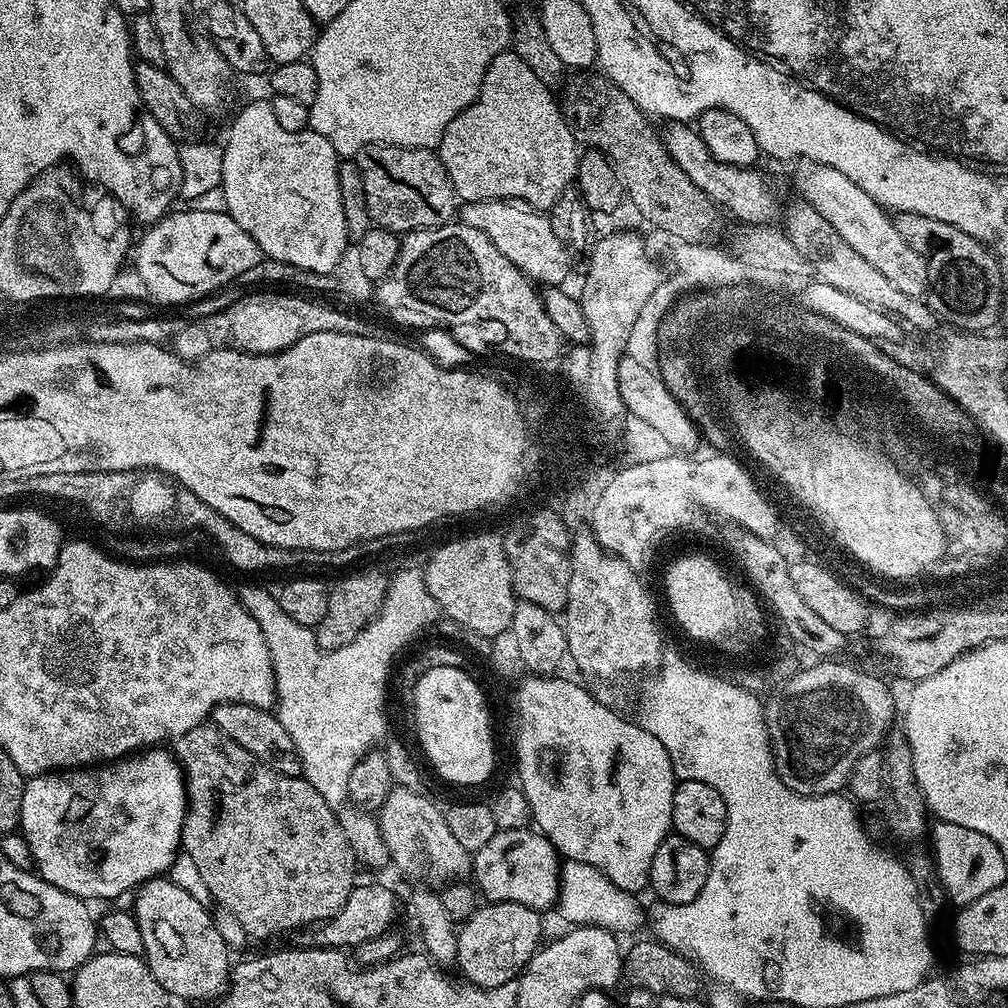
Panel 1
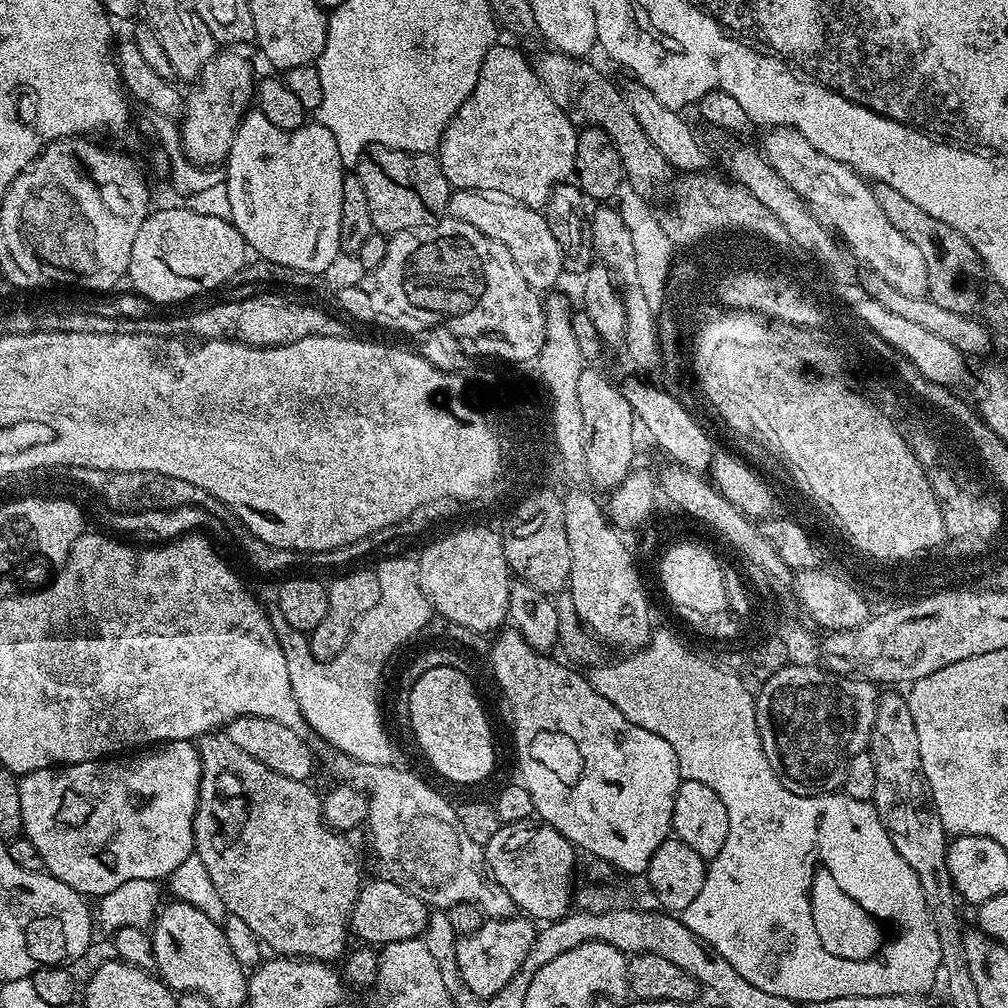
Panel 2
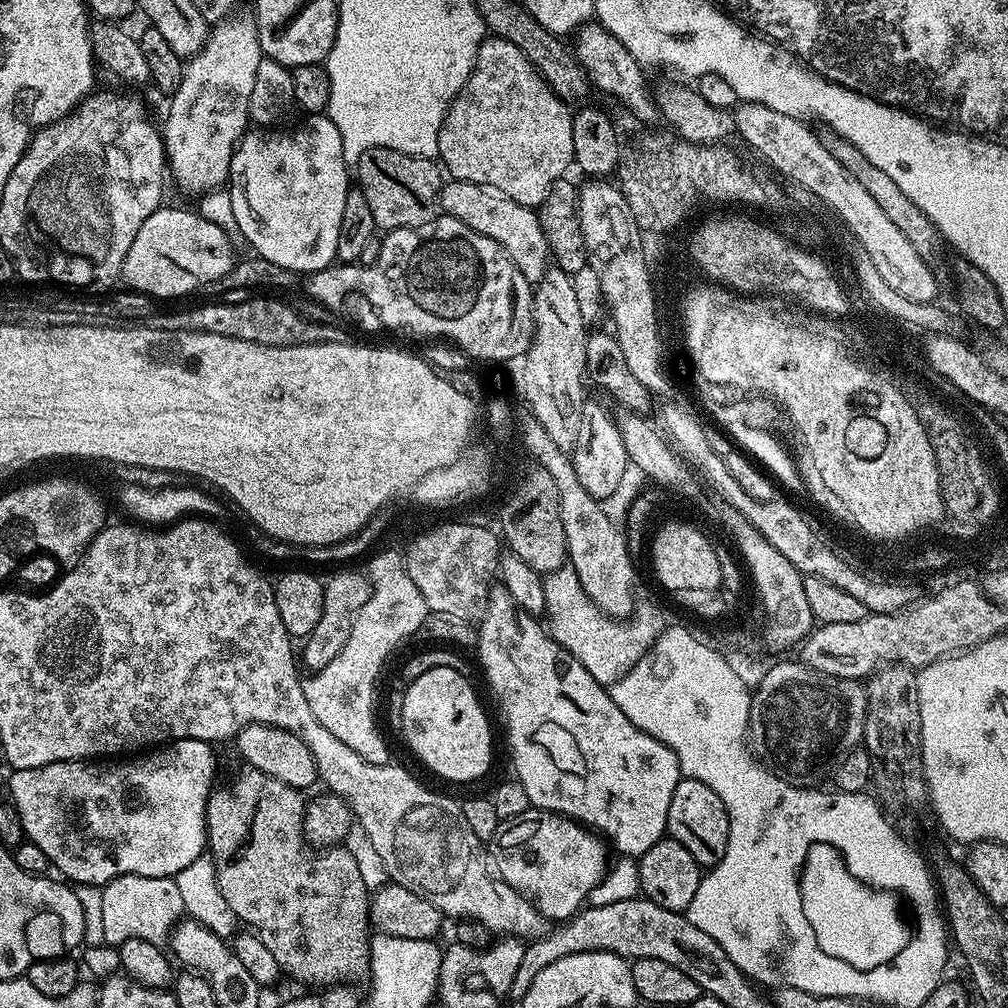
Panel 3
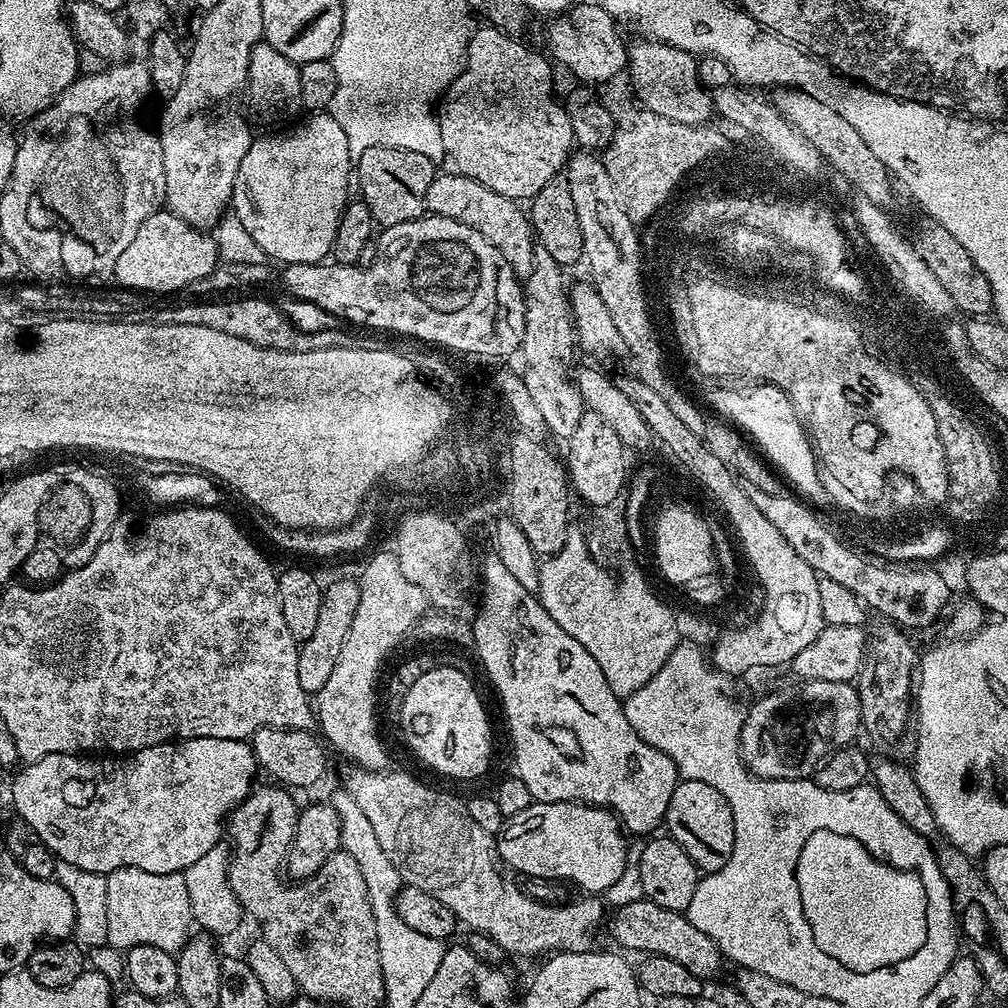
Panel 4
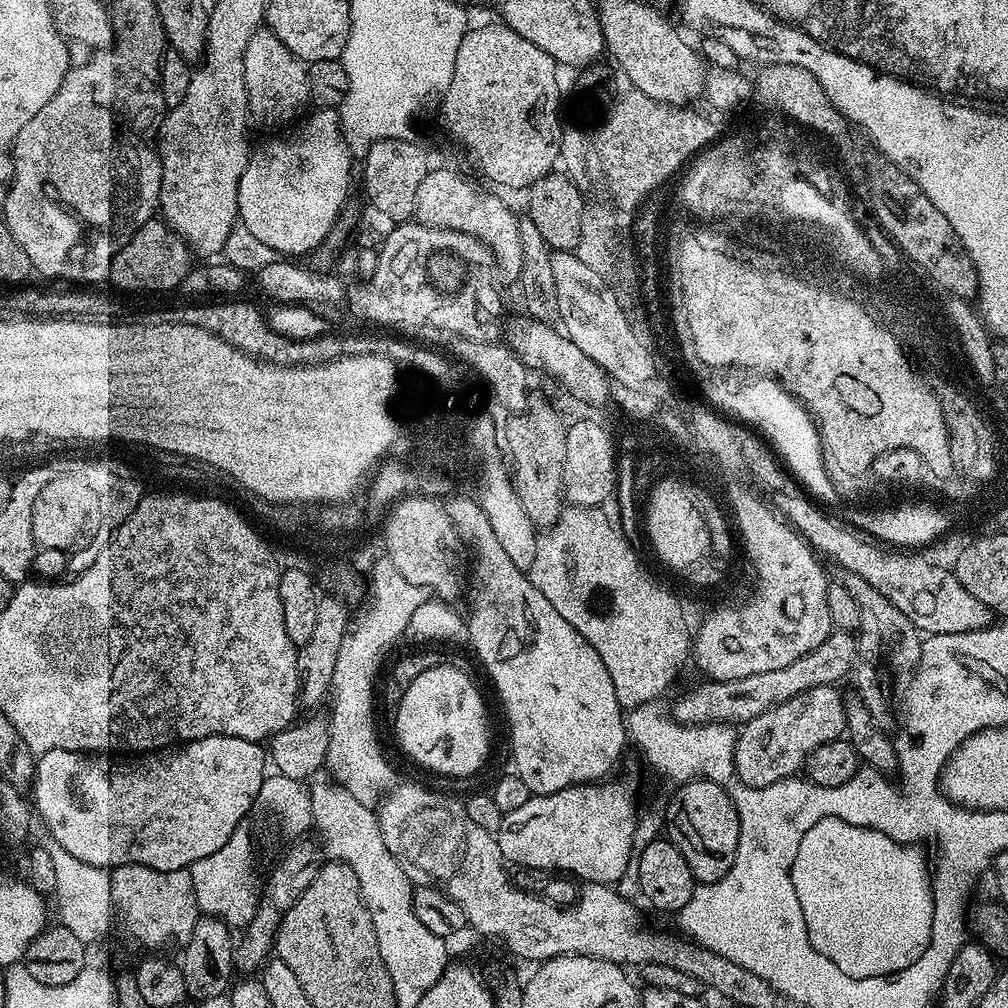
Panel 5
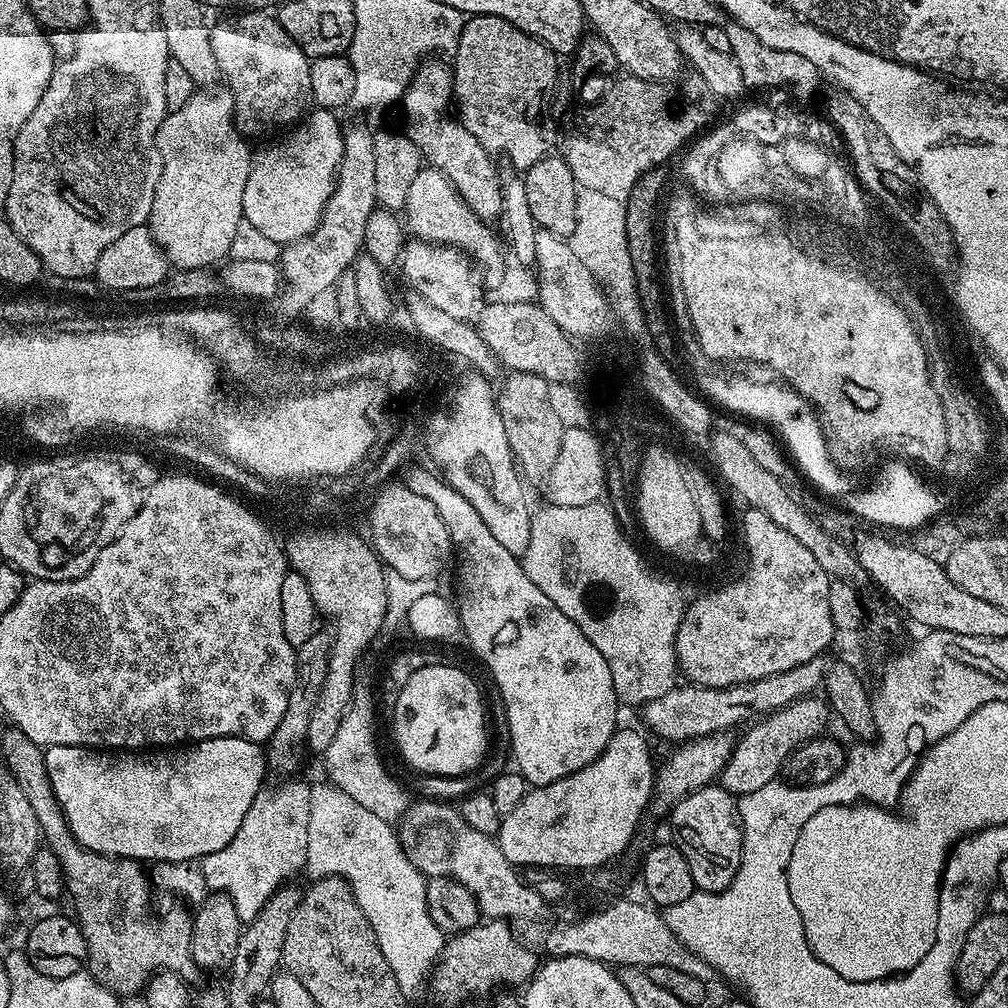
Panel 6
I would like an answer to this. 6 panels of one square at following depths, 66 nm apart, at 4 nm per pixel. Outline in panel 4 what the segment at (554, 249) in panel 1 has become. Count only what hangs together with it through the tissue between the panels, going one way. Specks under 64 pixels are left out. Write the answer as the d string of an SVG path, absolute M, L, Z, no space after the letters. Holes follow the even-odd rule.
M448 170L445 176L444 173L437 174L432 179L424 203L431 215L445 216L478 230L478 234L485 236L510 262L514 274L521 282L530 276L534 250L538 244L529 217L517 201L490 190L490 186L482 186L482 182L474 178L466 178L455 170Z

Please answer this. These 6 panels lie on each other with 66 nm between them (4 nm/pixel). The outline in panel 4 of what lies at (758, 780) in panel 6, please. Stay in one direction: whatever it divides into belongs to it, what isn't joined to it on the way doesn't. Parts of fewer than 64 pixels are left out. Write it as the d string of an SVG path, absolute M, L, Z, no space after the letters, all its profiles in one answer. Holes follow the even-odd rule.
M797 679L796 684L780 684L760 696L752 709L744 712L744 725L740 727L740 756L744 765L754 776L763 780L806 780L815 777L816 769L827 760L828 755L839 748L849 747L852 740L862 732L860 723L860 699L855 683L818 682Z

